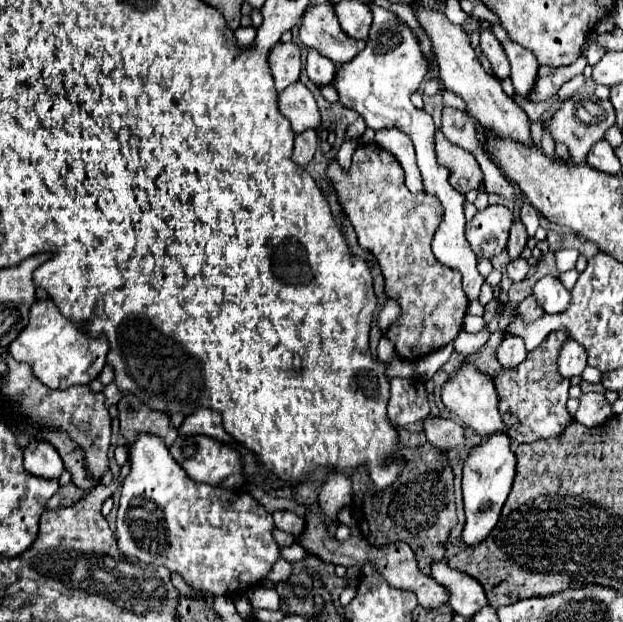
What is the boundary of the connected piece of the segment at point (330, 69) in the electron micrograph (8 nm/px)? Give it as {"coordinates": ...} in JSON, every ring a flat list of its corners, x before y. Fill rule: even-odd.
{"coordinates":[[309,49,309,57,307,57,307,75,309,79,319,87,319,85,331,85,337,73,337,65,323,57,319,51]]}

